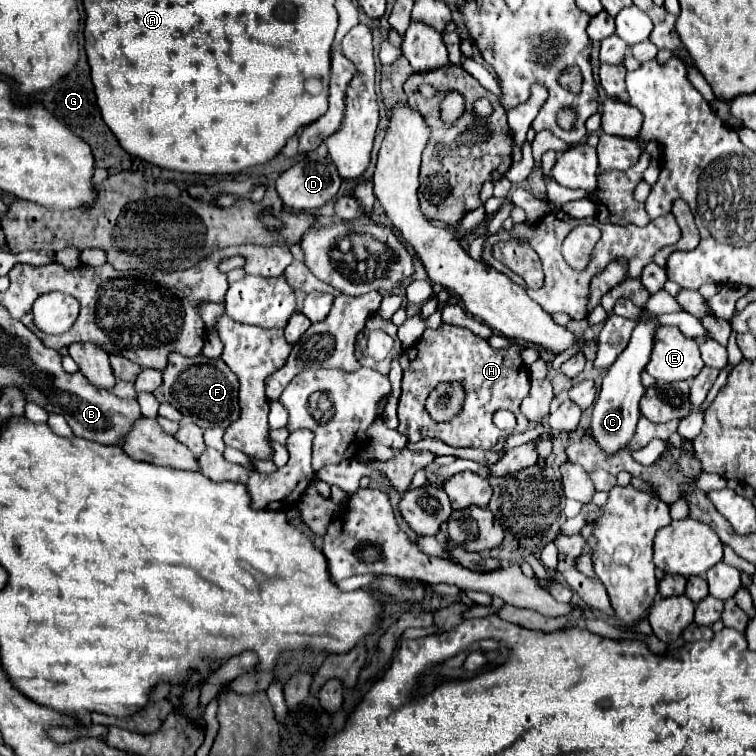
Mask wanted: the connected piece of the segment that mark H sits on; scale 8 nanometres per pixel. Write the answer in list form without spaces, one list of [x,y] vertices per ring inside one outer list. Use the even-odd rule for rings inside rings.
[[[444,323],[440,329],[426,329],[422,337],[402,355],[402,395],[398,403],[398,433],[406,435],[410,443],[424,437],[434,437],[450,447],[476,447],[494,449],[502,437],[500,429],[494,427],[492,415],[498,409],[516,413],[518,433],[528,429],[528,419],[520,411],[520,401],[530,391],[530,375],[520,357],[524,345],[512,343],[506,349],[492,349],[484,339],[472,331]],[[440,381],[462,381],[466,387],[464,409],[450,423],[434,423],[424,411],[428,393]]]

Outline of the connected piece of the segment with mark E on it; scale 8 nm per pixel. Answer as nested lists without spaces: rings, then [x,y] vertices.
[[[658,327],[654,333],[652,357],[646,371],[658,381],[692,379],[704,367],[698,343],[686,339],[678,327]]]

